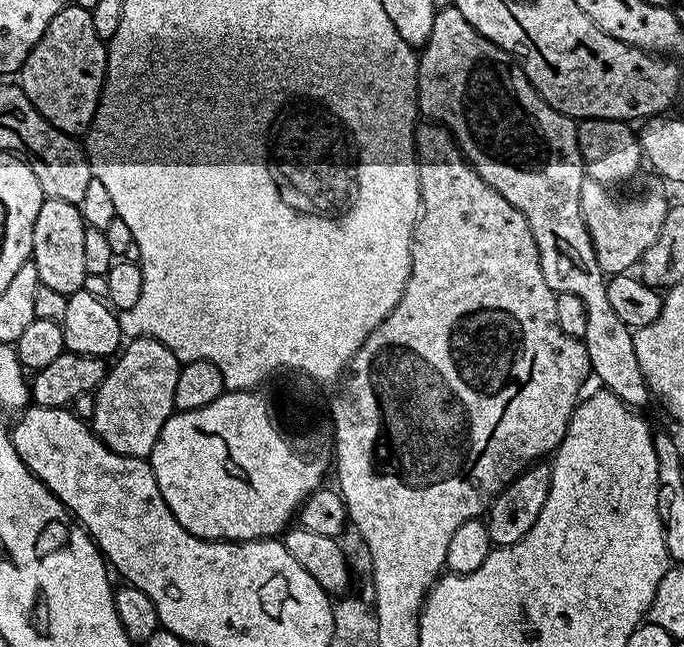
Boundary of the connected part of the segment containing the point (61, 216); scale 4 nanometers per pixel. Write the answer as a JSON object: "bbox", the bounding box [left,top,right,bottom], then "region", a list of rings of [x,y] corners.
{"bbox":[30,198,89,296],"region":[[[45,198],[38,218],[34,218],[34,238],[30,263],[38,266],[38,278],[41,284],[58,290],[58,294],[70,296],[83,289],[89,279],[84,260],[84,240],[86,239],[84,219],[77,205],[61,200]]]}

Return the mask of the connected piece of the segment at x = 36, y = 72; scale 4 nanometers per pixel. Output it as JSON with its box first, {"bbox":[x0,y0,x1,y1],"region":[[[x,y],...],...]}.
{"bbox":[18,2,108,134],"region":[[[70,2],[61,12],[54,14],[46,34],[30,50],[26,62],[18,73],[18,83],[26,98],[58,130],[80,134],[91,124],[96,103],[104,88],[104,75],[108,69],[106,41],[94,31],[94,18],[89,9]]]}

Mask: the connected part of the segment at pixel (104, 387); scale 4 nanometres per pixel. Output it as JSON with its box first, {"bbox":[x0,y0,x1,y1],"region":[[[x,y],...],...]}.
{"bbox":[91,336,182,457],"region":[[[137,336],[123,345],[122,351],[115,357],[116,365],[109,367],[104,373],[104,380],[94,393],[96,405],[92,408],[91,427],[100,441],[110,450],[123,456],[151,457],[154,442],[158,442],[158,434],[162,426],[174,414],[174,389],[178,387],[178,374],[182,362],[162,342],[151,340],[148,336]]]}

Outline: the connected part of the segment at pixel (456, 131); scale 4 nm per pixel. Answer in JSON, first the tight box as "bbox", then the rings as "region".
{"bbox":[416,6,650,410],"region":[[[455,6],[441,8],[437,11],[434,18],[434,26],[430,26],[430,38],[422,46],[422,51],[418,56],[418,67],[416,69],[416,99],[418,108],[421,113],[424,112],[429,121],[435,122],[448,129],[452,133],[452,139],[460,151],[464,153],[469,164],[472,165],[474,171],[485,180],[490,186],[494,186],[494,190],[498,190],[498,194],[502,194],[502,198],[506,198],[506,202],[510,202],[510,206],[514,206],[519,212],[524,215],[526,222],[530,226],[530,230],[534,234],[534,242],[538,246],[538,254],[542,262],[542,274],[546,278],[548,285],[552,287],[552,291],[569,292],[570,294],[578,294],[578,298],[582,298],[582,302],[586,302],[586,334],[582,337],[586,350],[590,354],[590,366],[592,367],[592,376],[595,379],[600,379],[607,391],[614,393],[623,404],[628,405],[633,410],[643,409],[643,404],[650,400],[648,384],[644,381],[642,374],[642,366],[638,366],[638,354],[634,354],[634,342],[632,341],[633,329],[627,328],[622,322],[622,318],[618,318],[618,314],[614,314],[614,310],[610,306],[610,298],[608,297],[608,280],[606,274],[598,266],[598,258],[596,251],[592,245],[592,239],[588,233],[588,227],[584,221],[582,214],[582,186],[586,179],[586,169],[584,167],[584,159],[580,157],[580,147],[578,146],[578,138],[576,137],[576,124],[573,117],[564,116],[558,110],[554,110],[546,104],[538,94],[538,90],[526,78],[526,74],[520,68],[519,64],[504,52],[498,46],[494,46],[494,42],[490,42],[482,34],[478,34],[478,30],[474,30],[474,26],[470,26],[470,22],[466,22],[466,18],[462,18],[462,14]]]}

